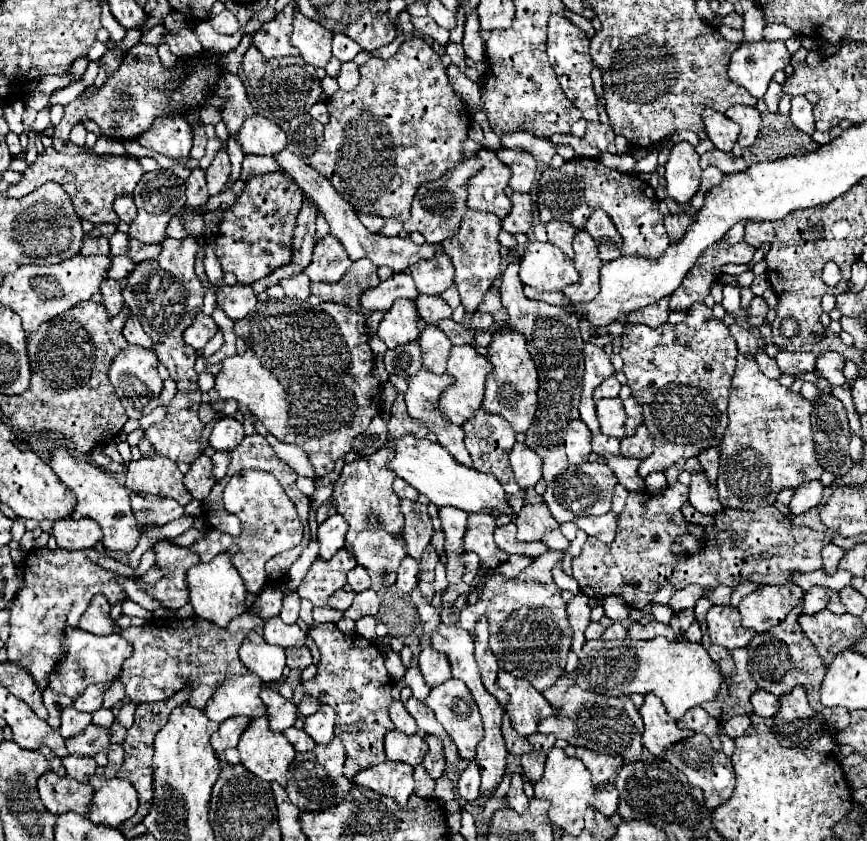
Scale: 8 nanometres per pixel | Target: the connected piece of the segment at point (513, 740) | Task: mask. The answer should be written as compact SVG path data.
M503 716L503 724L501 724L501 732L503 732L503 738L505 738L505 742L507 742L507 750L511 752L511 754L525 754L525 752L531 752L531 744L527 742L527 738L523 738L523 736L519 736L515 730L513 730L513 726L511 726L511 722L507 720L507 716Z

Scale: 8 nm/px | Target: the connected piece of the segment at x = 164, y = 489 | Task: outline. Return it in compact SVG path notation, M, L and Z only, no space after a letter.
M161 454L141 456L139 460L127 462L125 478L125 486L131 492L139 488L139 492L163 494L175 498L179 504L189 504L193 500L183 484L183 474L179 472L177 464Z

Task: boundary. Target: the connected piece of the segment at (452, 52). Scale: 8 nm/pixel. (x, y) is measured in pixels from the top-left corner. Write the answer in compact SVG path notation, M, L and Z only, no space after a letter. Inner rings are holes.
M451 42L451 44L445 48L445 52L447 52L447 56L451 58L451 62L453 62L461 72L465 72L467 64L465 64L465 56L463 56L463 46L457 44L457 42Z

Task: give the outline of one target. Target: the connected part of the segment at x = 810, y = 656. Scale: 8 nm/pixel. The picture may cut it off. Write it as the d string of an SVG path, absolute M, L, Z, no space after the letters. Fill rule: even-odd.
M801 602L795 608L795 612L791 612L779 626L771 628L769 632L757 634L751 640L751 644L747 644L747 654L749 654L747 668L749 668L751 678L755 680L755 684L759 688L763 688L765 692L771 692L775 696L783 696L783 694L791 692L795 686L803 686L807 690L807 698L809 698L811 708L815 708L819 714L823 714L827 724L835 732L841 732L841 730L845 730L849 726L851 716L849 716L849 712L845 708L827 710L825 706L821 706L821 702L819 702L819 686L821 686L821 680L825 676L827 666L819 658L815 648L811 646L811 642L805 636L805 632L799 628L799 624L797 624L797 616L799 614L801 614Z

